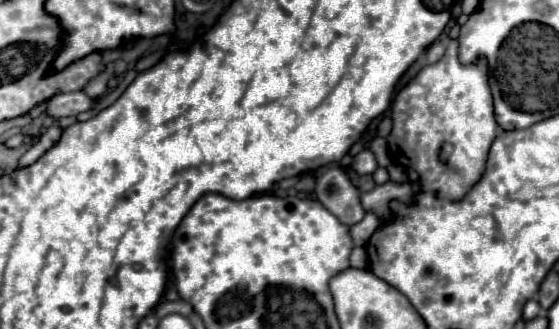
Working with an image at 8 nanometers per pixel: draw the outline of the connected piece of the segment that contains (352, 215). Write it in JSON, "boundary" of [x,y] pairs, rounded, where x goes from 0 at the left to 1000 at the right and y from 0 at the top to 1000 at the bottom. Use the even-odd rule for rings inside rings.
{"boundary":[[[590,505],[565,553],[569,608],[590,638],[608,675],[630,687],[648,669],[651,632],[640,608],[640,578],[630,565],[619,523],[605,505]]]}

